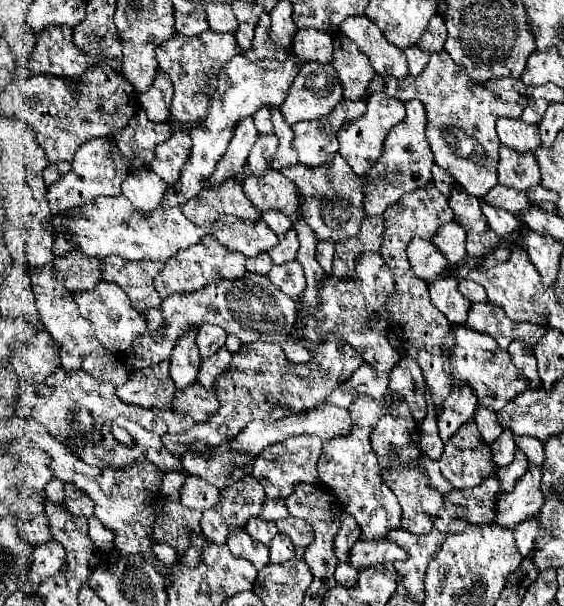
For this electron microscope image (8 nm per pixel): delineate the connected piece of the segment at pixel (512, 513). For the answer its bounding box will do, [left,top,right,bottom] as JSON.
[494,465,544,527]

